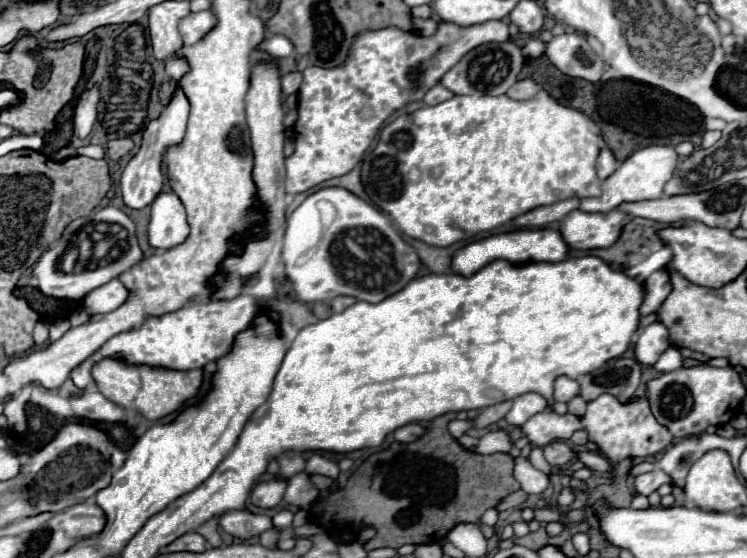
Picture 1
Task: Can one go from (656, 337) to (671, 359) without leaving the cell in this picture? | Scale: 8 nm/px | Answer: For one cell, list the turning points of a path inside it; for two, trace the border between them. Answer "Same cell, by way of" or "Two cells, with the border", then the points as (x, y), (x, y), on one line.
Two cells, with the border (652, 369), (653, 365), (656, 364), (656, 362), (658, 361), (658, 358), (660, 358), (660, 356), (671, 345)

